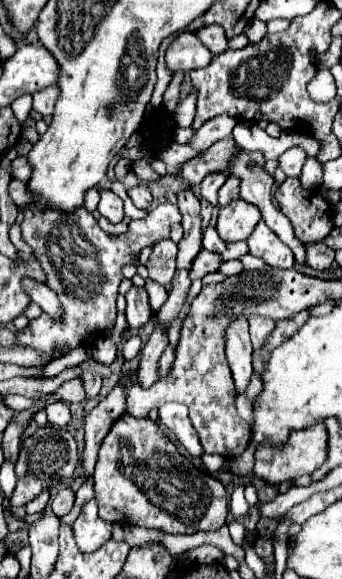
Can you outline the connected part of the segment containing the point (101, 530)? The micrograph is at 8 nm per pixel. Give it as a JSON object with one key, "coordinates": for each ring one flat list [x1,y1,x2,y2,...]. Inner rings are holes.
{"coordinates":[[91,500,83,506,79,518,73,524,75,540,81,552,93,552,111,538,111,522,105,522,97,514,97,502]]}

